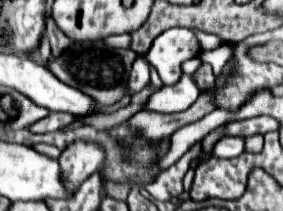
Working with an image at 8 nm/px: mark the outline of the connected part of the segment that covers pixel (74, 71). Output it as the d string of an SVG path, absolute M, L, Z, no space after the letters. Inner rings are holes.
M82 42L82 44L72 44L68 48L68 52L64 52L64 56L60 56L60 60L52 60L50 70L58 80L84 92L96 104L110 106L110 104L116 104L124 96L124 84L128 80L128 72L132 68L132 62L136 60L136 56L138 54L134 54L132 50L114 48L114 64L112 64L110 46L106 46L104 42ZM112 68L114 68L114 76L112 76ZM112 86L114 86L114 90L112 90Z

